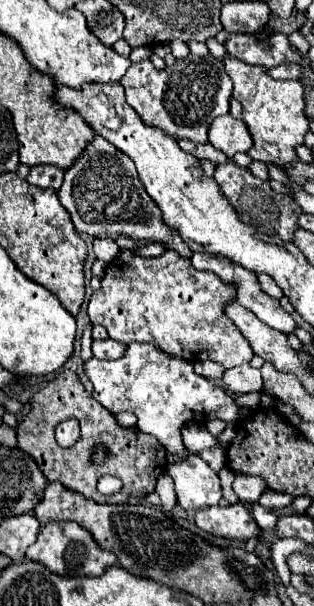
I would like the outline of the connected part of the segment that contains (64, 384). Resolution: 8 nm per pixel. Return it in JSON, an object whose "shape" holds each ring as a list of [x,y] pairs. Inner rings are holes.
{"shape":[[[54,378],[48,386],[32,396],[30,412],[16,428],[18,448],[38,464],[48,480],[58,480],[66,488],[80,492],[96,502],[126,504],[132,494],[144,498],[144,494],[154,492],[158,476],[166,472],[166,450],[162,448],[162,444],[158,444],[154,436],[144,434],[138,428],[122,428],[112,412],[102,408],[82,386],[74,384],[82,382],[78,378]],[[68,418],[76,418],[80,422],[80,440],[70,448],[62,448],[54,438],[54,430]],[[96,446],[108,450],[108,456],[102,464],[96,464],[92,458]],[[104,474],[118,476],[124,482],[118,494],[104,496],[96,490],[96,482]]]}

